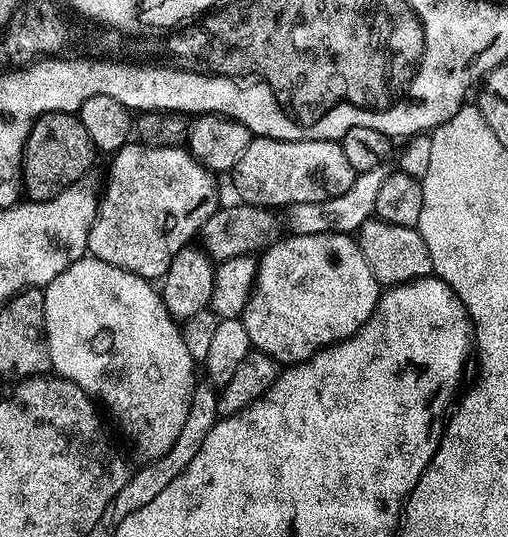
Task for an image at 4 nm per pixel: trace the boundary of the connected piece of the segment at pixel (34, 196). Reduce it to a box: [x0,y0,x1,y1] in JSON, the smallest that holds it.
[23,111,97,203]

